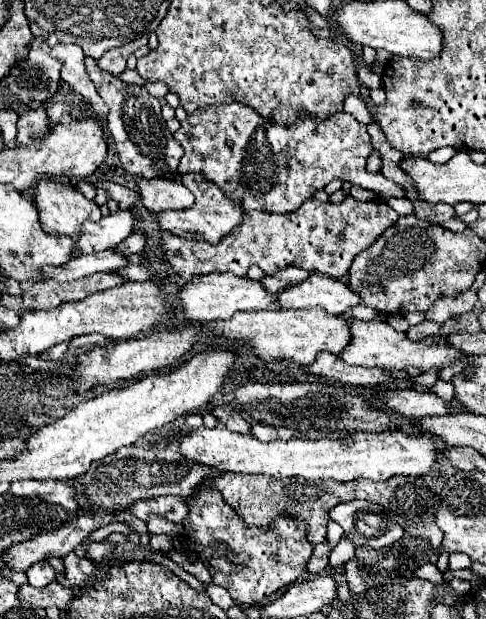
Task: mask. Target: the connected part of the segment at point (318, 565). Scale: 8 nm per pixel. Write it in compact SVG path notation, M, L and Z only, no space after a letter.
M323 541L319 547L315 547L313 555L307 563L307 573L311 573L311 575L313 573L323 573L325 567L327 567L327 561L329 561L329 553L331 553L331 549L327 547L327 541Z

